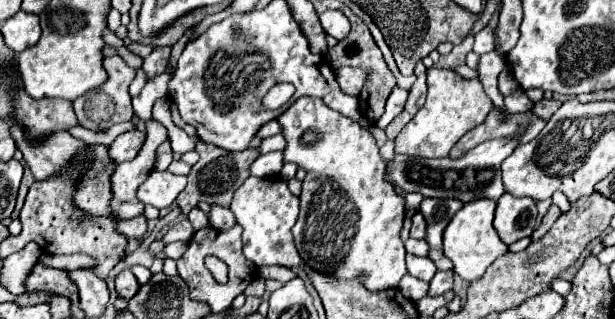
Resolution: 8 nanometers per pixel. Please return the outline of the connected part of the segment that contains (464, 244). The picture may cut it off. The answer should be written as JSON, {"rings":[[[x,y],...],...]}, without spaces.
{"rings":[[[476,199],[472,203],[466,203],[450,221],[450,225],[444,231],[444,255],[454,263],[454,273],[458,273],[464,281],[472,283],[484,275],[484,271],[508,251],[508,245],[498,239],[496,229],[492,225],[494,221],[494,209],[496,201],[492,199]]]}

